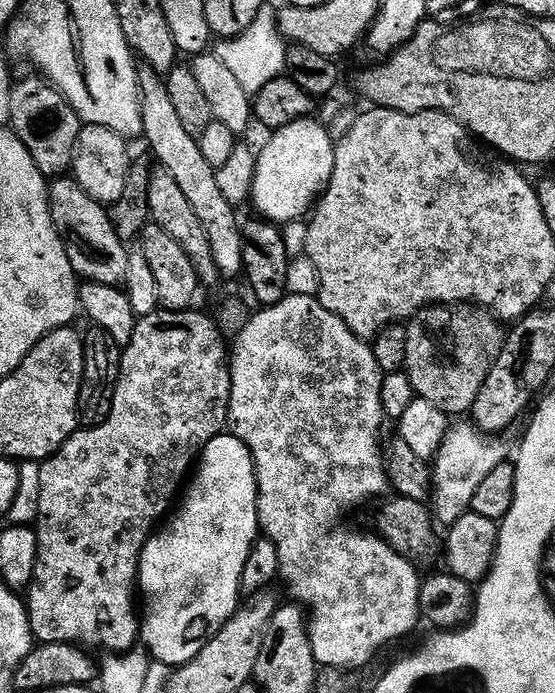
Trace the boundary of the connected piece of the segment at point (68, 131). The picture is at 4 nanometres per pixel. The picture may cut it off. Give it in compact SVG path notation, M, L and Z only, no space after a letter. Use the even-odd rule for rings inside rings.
M24 76L17 84L15 81L9 87L8 120L22 146L30 150L40 171L45 177L56 178L69 171L72 150L76 146L82 121L80 115L68 107L63 95L51 83L36 76Z

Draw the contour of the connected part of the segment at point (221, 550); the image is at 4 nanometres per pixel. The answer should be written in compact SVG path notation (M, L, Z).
M221 434L206 442L175 508L171 513L172 521L170 516L167 523L149 536L142 546L138 569L138 588L144 591L142 623L138 632L151 659L156 662L161 660L169 666L184 664L194 658L238 607L236 596L241 595L239 575L242 574L247 552L258 536L258 525L256 469L252 463L252 453L237 436Z

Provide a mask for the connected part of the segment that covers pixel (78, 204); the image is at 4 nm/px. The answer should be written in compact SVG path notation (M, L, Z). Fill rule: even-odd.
M71 178L53 179L46 189L48 211L52 213L57 232L65 237L73 236L77 246L84 251L74 256L77 273L85 281L94 284L123 285L123 280L128 276L128 252L124 249L125 241L116 233L109 209L82 191L80 185Z

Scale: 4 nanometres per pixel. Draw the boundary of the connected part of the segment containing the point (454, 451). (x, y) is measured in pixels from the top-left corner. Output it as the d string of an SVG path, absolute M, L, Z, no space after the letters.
M465 422L465 424L456 424L454 423L447 429L445 436L441 440L441 444L438 446L435 455L432 456L430 460L430 471L431 471L431 485L430 485L430 511L431 516L435 523L440 526L447 526L455 522L462 513L469 511L470 505L472 503L472 495L474 494L474 490L478 490L478 486L482 483L482 478L486 478L486 474L490 474L490 470L494 470L494 466L498 466L504 460L509 459L510 456L510 448L508 452L508 440L507 435L497 434L495 432L484 432L478 425Z

